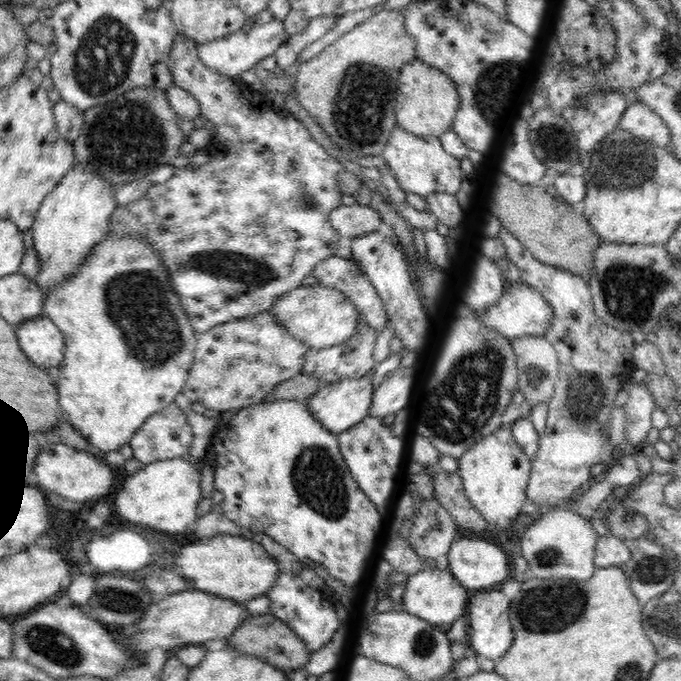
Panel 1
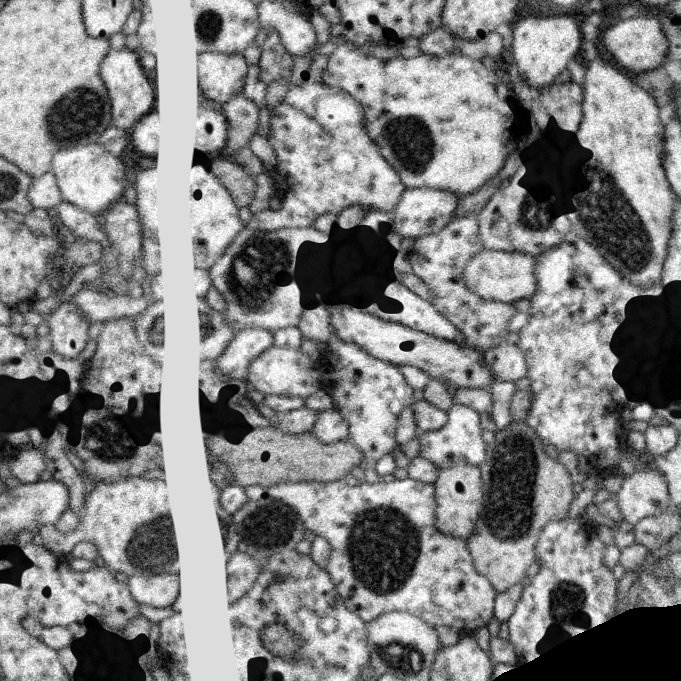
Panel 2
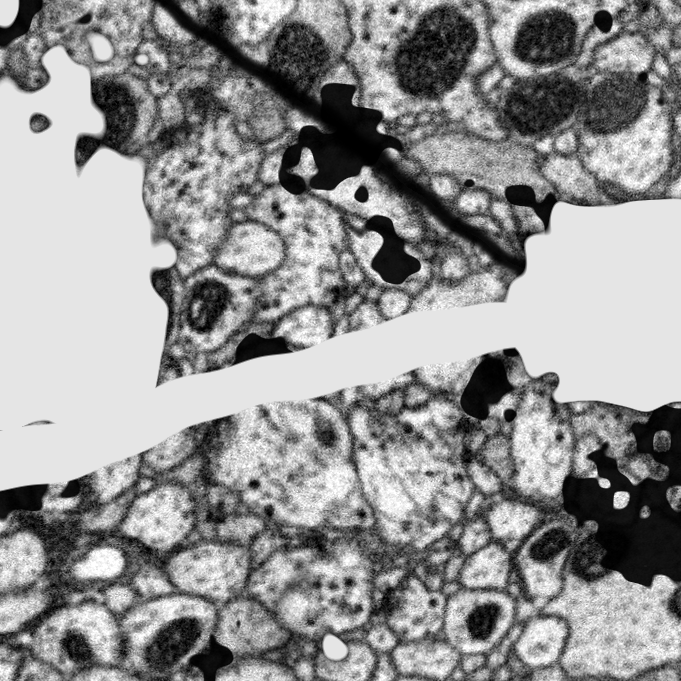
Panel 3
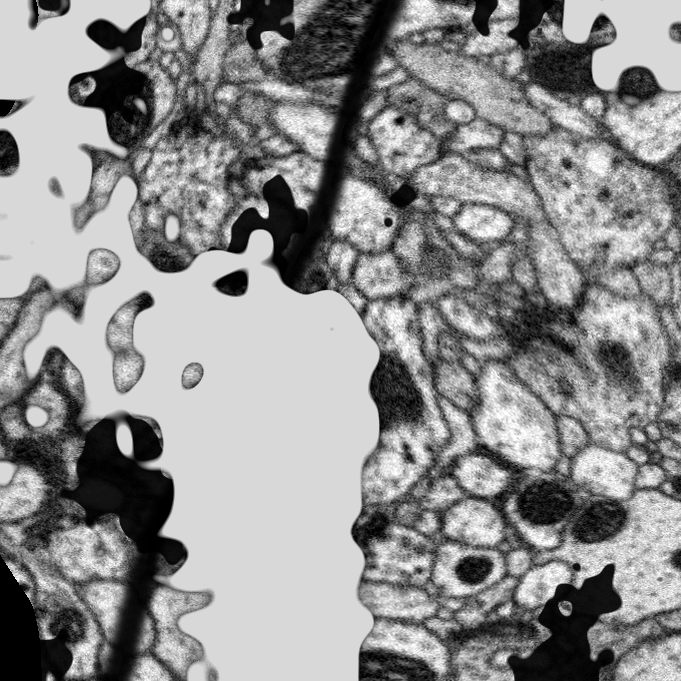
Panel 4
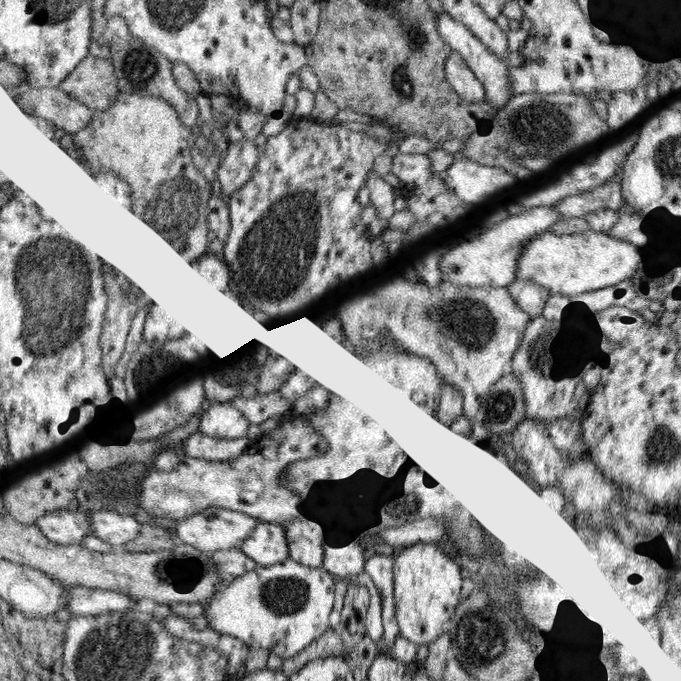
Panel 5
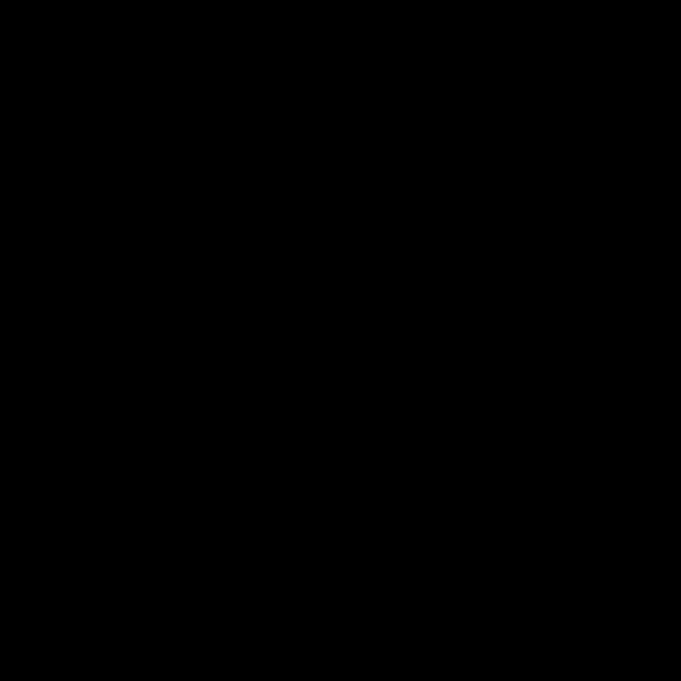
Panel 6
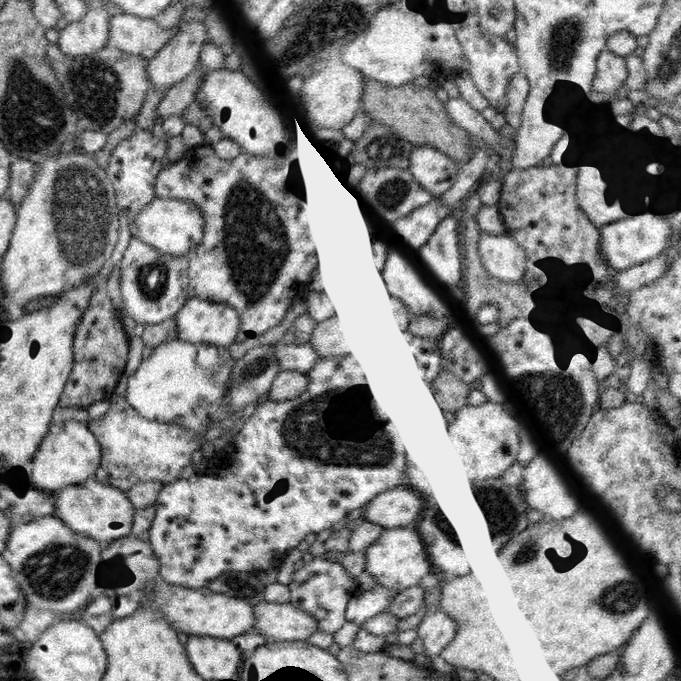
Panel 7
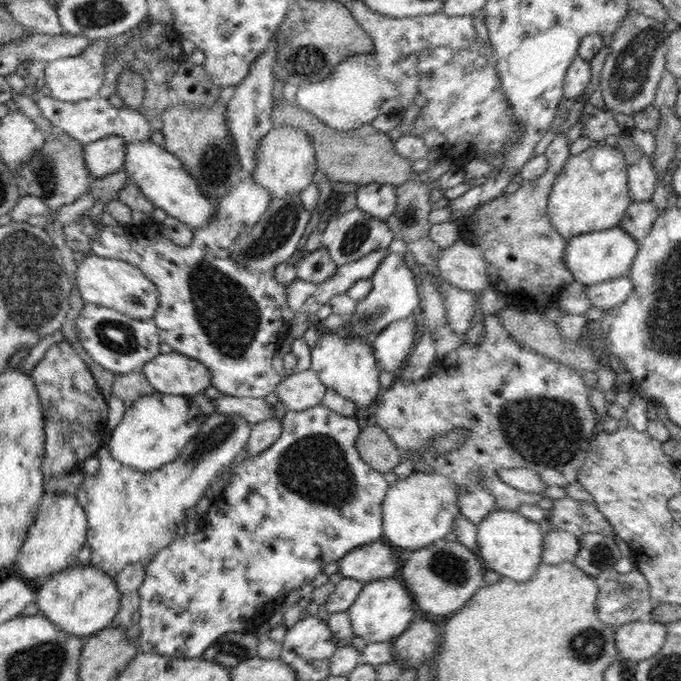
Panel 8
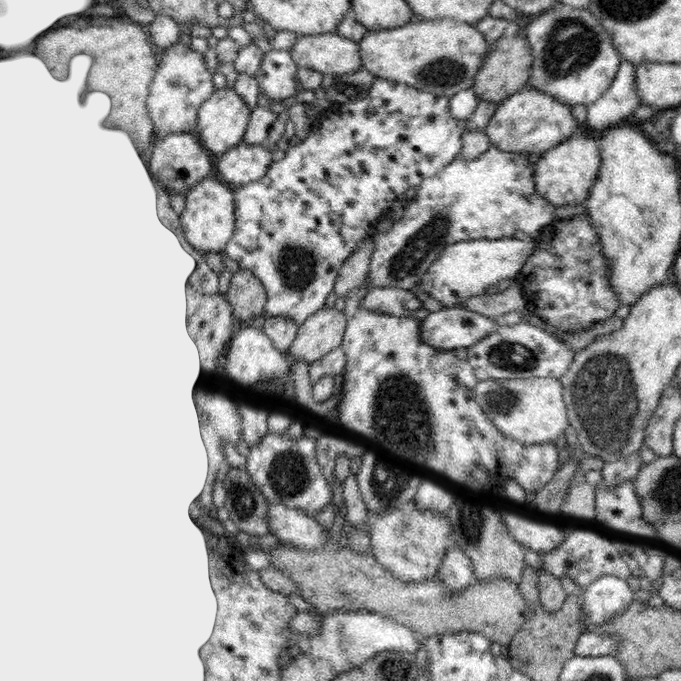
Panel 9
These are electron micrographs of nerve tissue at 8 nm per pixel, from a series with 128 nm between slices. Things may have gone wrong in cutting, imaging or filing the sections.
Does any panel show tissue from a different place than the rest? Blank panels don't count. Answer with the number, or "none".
5

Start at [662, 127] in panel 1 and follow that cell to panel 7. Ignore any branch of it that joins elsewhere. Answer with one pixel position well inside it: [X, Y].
[611, 70]

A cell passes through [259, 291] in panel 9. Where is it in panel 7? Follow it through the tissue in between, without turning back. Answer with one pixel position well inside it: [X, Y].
[452, 394]

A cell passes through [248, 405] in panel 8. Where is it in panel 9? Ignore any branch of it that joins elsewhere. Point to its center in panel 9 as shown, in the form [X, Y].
[400, 302]

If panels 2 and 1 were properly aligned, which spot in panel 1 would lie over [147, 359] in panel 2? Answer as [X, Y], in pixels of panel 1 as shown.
[556, 356]

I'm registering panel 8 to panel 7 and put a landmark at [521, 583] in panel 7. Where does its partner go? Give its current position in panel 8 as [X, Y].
[499, 631]

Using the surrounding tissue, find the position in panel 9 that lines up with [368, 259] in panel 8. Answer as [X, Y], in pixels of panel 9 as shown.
[268, 447]

